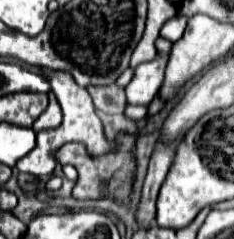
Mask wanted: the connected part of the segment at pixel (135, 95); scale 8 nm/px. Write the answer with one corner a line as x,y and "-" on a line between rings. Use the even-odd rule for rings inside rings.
159,55
157,59
149,61
149,63
141,63
135,69
131,83
125,87
129,105
149,105
155,99
155,95
163,83
165,65
167,65
167,57

